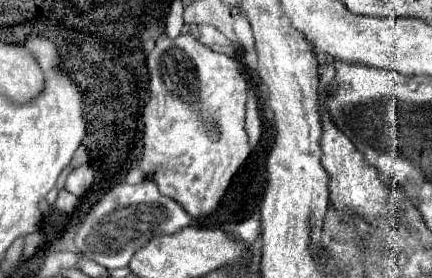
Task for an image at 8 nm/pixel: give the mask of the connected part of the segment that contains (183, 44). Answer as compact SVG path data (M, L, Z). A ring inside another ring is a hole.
M191 34L177 38L161 36L147 56L149 68L149 102L143 108L143 154L139 168L149 180L155 180L159 192L177 200L193 220L213 214L225 196L225 190L249 156L249 140L245 132L245 100L247 82L241 76L239 62L231 56L213 52Z

